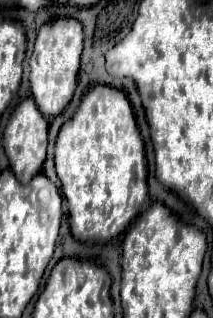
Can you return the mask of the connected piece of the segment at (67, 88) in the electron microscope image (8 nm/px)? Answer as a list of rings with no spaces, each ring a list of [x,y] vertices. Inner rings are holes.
[[[60,17],[40,27],[30,57],[30,89],[44,117],[56,117],[70,103],[76,89],[76,75],[82,53],[82,23],[74,17]]]

